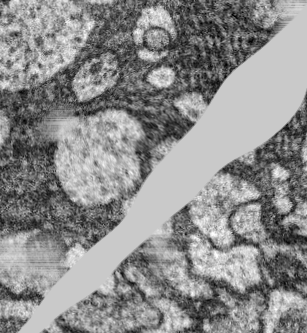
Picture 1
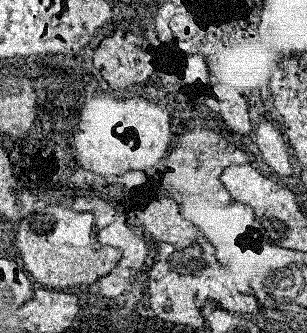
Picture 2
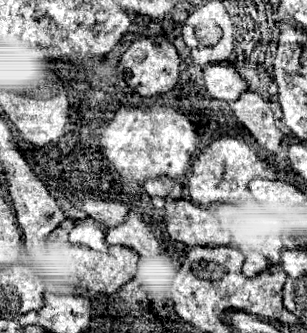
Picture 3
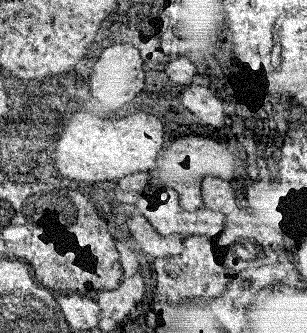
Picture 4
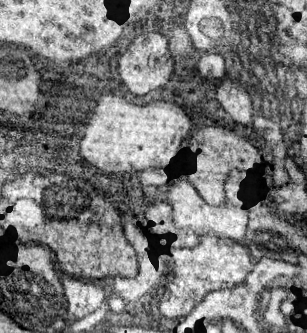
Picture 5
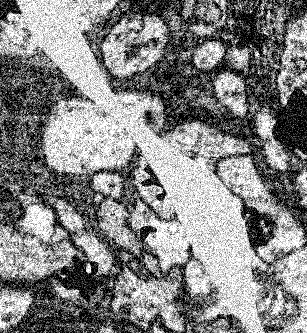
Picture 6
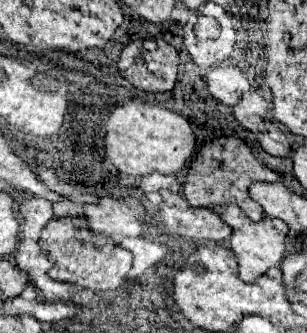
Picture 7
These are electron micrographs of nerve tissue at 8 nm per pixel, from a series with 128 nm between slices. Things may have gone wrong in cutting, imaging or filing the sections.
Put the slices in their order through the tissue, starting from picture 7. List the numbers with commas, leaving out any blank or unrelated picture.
7, 3, 2, 6, 1, 5, 4

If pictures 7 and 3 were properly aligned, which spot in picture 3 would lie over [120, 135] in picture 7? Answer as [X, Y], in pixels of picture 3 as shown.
[129, 137]

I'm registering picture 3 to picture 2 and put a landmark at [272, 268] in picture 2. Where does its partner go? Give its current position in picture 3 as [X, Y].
[289, 278]

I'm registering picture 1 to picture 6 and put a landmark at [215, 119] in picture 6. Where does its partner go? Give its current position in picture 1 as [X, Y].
[240, 170]

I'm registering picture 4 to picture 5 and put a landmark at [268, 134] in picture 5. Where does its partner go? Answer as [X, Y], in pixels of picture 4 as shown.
[250, 138]

